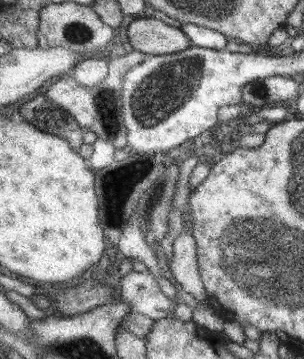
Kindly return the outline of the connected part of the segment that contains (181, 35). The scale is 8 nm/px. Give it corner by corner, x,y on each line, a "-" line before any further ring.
160,17
136,18
126,29
128,43
133,51
145,56
161,56
185,51
190,47
190,39
182,29
163,23

